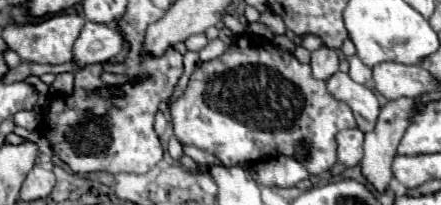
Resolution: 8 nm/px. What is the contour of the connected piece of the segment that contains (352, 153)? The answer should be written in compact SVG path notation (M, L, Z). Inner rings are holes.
M345 129L337 137L337 157L345 167L355 167L363 159L363 137L361 129Z

